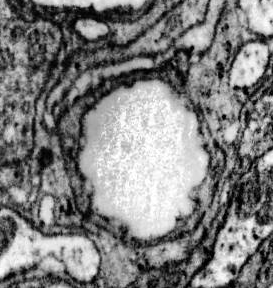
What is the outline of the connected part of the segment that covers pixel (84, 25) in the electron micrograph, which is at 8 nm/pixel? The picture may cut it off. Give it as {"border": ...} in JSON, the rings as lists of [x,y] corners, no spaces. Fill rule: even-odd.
{"border":[[[81,16],[81,18],[75,20],[73,28],[85,40],[99,40],[99,38],[103,38],[103,36],[109,34],[107,22],[101,20],[101,18],[97,18],[97,16]]]}

